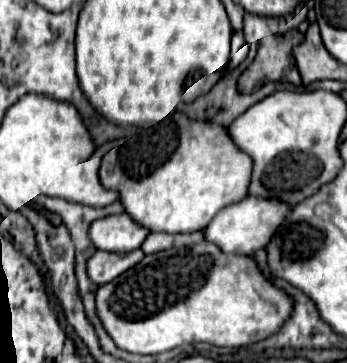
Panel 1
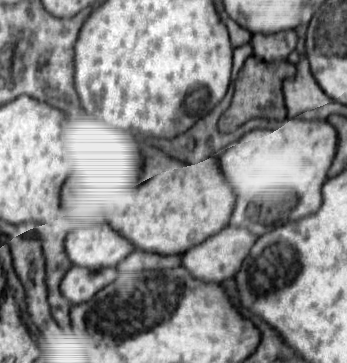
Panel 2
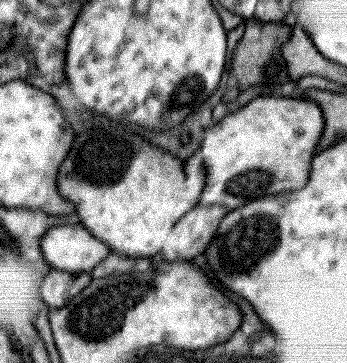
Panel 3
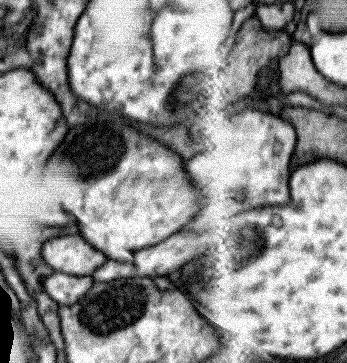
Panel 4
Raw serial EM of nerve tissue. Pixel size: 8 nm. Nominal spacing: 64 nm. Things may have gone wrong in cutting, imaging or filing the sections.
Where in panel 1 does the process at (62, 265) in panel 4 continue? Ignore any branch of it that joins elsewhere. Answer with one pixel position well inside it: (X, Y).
(118, 234)

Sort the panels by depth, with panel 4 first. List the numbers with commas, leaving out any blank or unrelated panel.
4, 3, 2, 1

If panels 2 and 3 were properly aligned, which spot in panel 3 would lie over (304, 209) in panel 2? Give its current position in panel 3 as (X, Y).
(295, 180)

